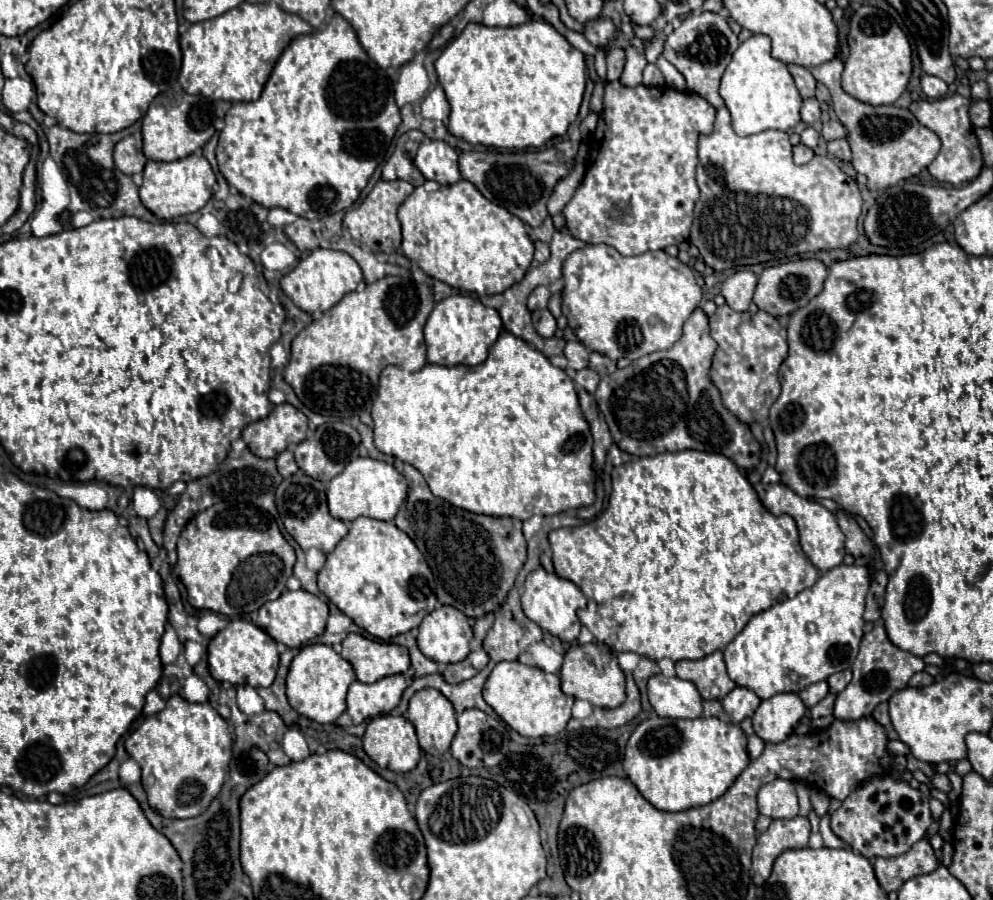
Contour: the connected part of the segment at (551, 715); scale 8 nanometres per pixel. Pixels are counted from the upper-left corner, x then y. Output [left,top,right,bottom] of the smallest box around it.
[484,660,574,738]

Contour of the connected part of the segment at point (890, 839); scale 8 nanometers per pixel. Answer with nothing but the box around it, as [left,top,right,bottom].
[830,776,932,858]

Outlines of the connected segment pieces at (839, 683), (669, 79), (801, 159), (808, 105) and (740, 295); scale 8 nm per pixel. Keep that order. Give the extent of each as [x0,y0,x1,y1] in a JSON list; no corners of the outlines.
[[828,670,852,694],[656,56,686,92],[794,144,814,164],[800,98,820,124],[722,270,756,312]]

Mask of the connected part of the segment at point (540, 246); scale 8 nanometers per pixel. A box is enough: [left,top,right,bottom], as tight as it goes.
[534,242,550,264]

